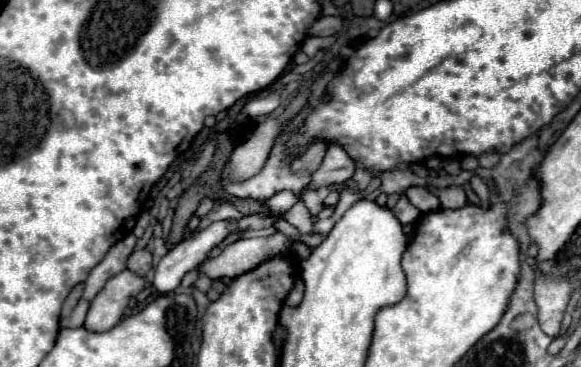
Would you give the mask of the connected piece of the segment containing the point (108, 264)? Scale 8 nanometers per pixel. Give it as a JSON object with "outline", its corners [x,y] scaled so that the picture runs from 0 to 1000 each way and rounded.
{"outline":[[[229,635],[219,640],[215,651],[208,651],[205,662],[198,662],[188,678],[181,706],[167,728],[160,728],[160,738],[153,744],[153,755],[146,766],[146,793],[143,793],[143,809],[150,820],[157,820],[194,749],[201,749],[212,733],[219,733],[219,706],[229,689],[232,662],[236,662],[236,646]]]}

